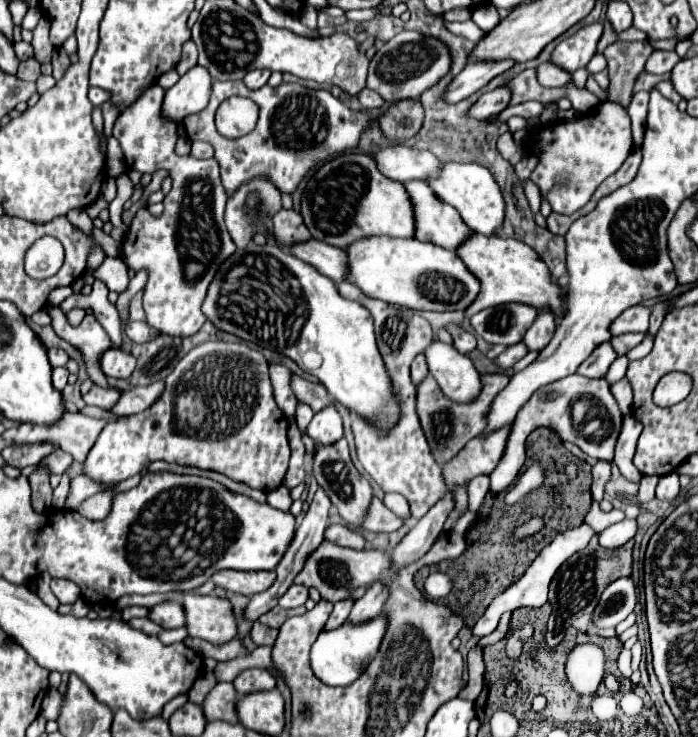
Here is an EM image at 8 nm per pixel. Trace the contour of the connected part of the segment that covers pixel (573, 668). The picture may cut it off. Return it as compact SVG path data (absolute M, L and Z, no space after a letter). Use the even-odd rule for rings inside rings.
M582 643L570 649L566 659L566 677L578 697L596 697L604 681L604 651L596 643Z

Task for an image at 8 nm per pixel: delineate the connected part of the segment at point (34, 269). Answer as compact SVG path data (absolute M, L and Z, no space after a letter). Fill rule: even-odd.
M54 237L38 239L26 253L26 273L34 279L46 279L58 273L64 263L64 249L62 243Z

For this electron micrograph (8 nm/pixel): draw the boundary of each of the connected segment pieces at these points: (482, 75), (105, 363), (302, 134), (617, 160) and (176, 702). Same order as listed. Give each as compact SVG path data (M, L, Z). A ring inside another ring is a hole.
M478 61L478 63L468 63L444 89L442 99L446 103L458 103L466 97L470 97L472 93L476 93L478 89L482 89L484 85L488 85L490 79L494 79L496 75L504 73L506 69L510 69L514 65L514 61Z
M110 347L108 351L104 351L102 359L100 359L102 371L106 377L116 377L116 379L126 379L130 377L130 373L136 367L136 359L118 347Z
M216 81L208 107L188 115L184 119L184 129L188 137L212 143L214 158L220 163L220 177L228 197L232 191L238 191L240 185L256 177L266 177L280 193L290 195L312 169L326 163L334 155L354 149L360 137L372 127L374 121L378 121L380 115L384 115L384 111L388 111L388 107L392 107L392 103L384 103L378 109L352 111L330 91L306 89L294 83L282 83L278 87L264 85L252 91L242 81ZM232 95L244 95L258 103L260 119L252 133L230 141L214 129L214 113L218 105Z
M612 101L600 103L574 123L558 121L548 125L536 135L532 133L528 141L534 145L532 153L536 153L540 159L530 179L540 187L542 195L548 197L552 209L562 215L572 215L576 209L584 207L598 185L624 163L634 147L630 117L626 109L620 107L620 103Z
M184 693L184 695L174 697L174 699L164 707L164 711L162 711L162 719L164 719L164 721L168 721L168 719L172 717L172 713L174 713L174 711L178 711L178 707L180 707L180 705L184 705L186 701L188 701L188 695L186 695L186 693Z

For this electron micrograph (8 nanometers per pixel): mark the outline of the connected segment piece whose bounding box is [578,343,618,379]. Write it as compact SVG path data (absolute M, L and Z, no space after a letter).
M600 343L600 347L596 347L596 351L592 351L592 355L588 359L584 359L584 363L578 367L578 373L584 377L604 377L610 363L616 359L616 351L612 349L610 343Z

